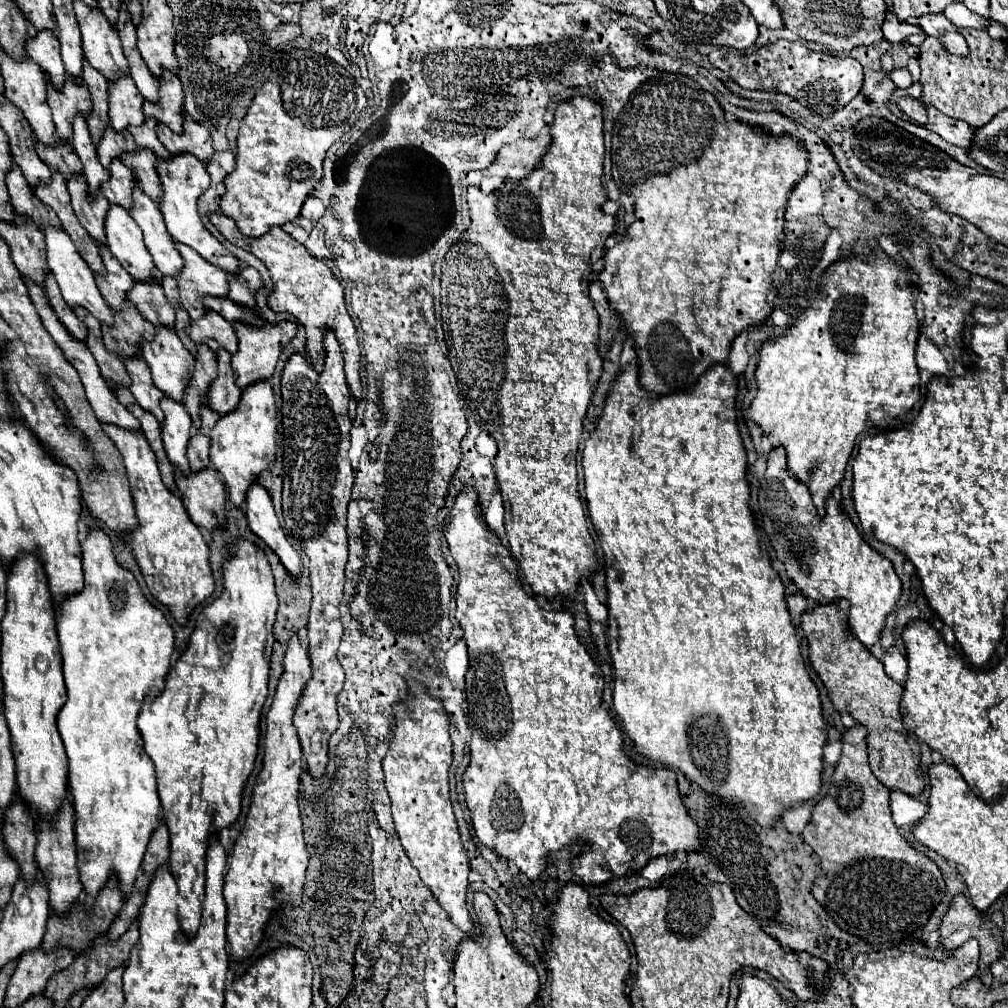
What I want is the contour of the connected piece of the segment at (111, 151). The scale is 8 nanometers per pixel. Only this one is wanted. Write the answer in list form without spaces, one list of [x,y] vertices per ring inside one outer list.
[[[107,125],[105,133],[99,137],[97,155],[99,155],[99,161],[109,169],[109,161],[113,161],[113,157],[119,157],[123,151],[129,151],[135,147],[137,145],[129,131],[115,131],[111,125]]]

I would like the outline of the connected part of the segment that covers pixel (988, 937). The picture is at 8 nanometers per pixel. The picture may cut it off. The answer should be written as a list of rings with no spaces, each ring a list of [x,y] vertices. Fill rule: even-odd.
[[[957,895],[951,903],[951,909],[947,911],[947,915],[943,917],[943,923],[941,923],[941,947],[945,951],[953,951],[957,947],[961,947],[965,941],[969,939],[977,939],[979,941],[979,947],[981,947],[981,957],[979,957],[979,979],[985,987],[991,987],[991,973],[989,973],[989,965],[993,961],[997,961],[1001,957],[1001,953],[1005,951],[1005,945],[1003,945],[1003,937],[1001,937],[1001,929],[991,923],[987,917],[983,917],[963,895]]]

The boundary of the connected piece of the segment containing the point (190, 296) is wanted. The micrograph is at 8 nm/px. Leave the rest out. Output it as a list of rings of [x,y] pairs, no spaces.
[[[175,243],[175,247],[185,261],[181,273],[177,275],[179,301],[195,321],[195,319],[201,319],[205,313],[203,295],[225,297],[229,293],[227,275],[221,267],[203,259],[195,249],[183,243]]]

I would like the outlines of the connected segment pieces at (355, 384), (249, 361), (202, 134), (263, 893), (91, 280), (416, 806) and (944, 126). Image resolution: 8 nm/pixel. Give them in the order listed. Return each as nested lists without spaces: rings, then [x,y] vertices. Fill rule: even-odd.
[[[209,213],[211,223],[225,235],[227,241],[233,245],[251,251],[255,257],[259,257],[265,267],[271,273],[273,289],[267,297],[267,305],[273,311],[287,311],[297,317],[297,321],[305,327],[307,333],[307,355],[311,357],[311,363],[315,369],[323,369],[323,359],[325,359],[325,347],[323,347],[323,331],[333,329],[341,339],[341,349],[345,357],[345,373],[349,381],[351,395],[355,399],[361,399],[361,381],[359,381],[359,357],[361,357],[361,347],[357,341],[357,329],[353,319],[347,313],[345,299],[343,299],[343,287],[339,285],[337,277],[331,273],[331,269],[317,257],[313,257],[301,243],[297,243],[289,233],[285,233],[281,227],[271,227],[263,237],[257,239],[247,239],[239,233],[237,225],[229,217],[221,217],[217,213]]]
[[[279,321],[279,323],[271,323],[271,325],[263,325],[263,327],[253,327],[253,325],[247,325],[247,323],[233,323],[235,327],[235,333],[237,333],[237,339],[239,339],[239,351],[233,355],[233,373],[235,373],[235,381],[237,381],[237,387],[247,387],[255,381],[261,381],[261,379],[269,379],[275,371],[275,363],[279,359],[279,353],[281,353],[281,347],[295,335],[297,331],[297,325],[291,323],[291,321]]]
[[[183,115],[183,131],[175,133],[167,125],[157,125],[159,141],[169,149],[171,155],[177,153],[193,153],[201,161],[209,161],[213,155],[209,129],[189,115]]]
[[[293,633],[283,659],[283,675],[279,679],[273,705],[267,713],[263,767],[251,795],[251,807],[241,833],[233,845],[231,867],[225,875],[227,903],[227,939],[233,957],[249,957],[263,937],[269,915],[285,903],[299,905],[305,883],[309,851],[303,841],[303,821],[299,811],[299,777],[301,777],[301,745],[297,729],[291,721],[293,709],[305,683],[311,677],[311,661],[307,647]]]
[[[43,225],[43,235],[45,235],[45,251],[47,251],[47,265],[53,271],[63,299],[65,303],[69,303],[69,307],[73,305],[81,305],[85,307],[89,313],[93,313],[99,321],[103,323],[113,323],[113,311],[109,305],[105,305],[105,299],[101,297],[97,285],[95,285],[95,277],[93,271],[89,269],[89,265],[85,263],[85,259],[77,253],[71,237],[65,233],[65,229],[61,227],[53,227],[53,225]]]
[[[409,679],[409,689],[411,699],[393,707],[397,729],[387,757],[383,759],[385,787],[391,797],[395,829],[407,857],[417,867],[423,883],[437,897],[439,905],[447,911],[451,923],[465,933],[473,933],[475,927],[467,909],[471,867],[459,839],[457,819],[449,797],[449,765],[453,761],[449,721],[443,703],[429,697],[421,683]]]
[[[931,105],[927,107],[927,115],[929,121],[925,123],[927,129],[931,129],[933,133],[941,135],[945,141],[963,147],[963,149],[971,149],[973,139],[975,139],[975,127],[971,127],[967,121],[959,121],[953,117],[943,115],[939,109],[933,109]]]

